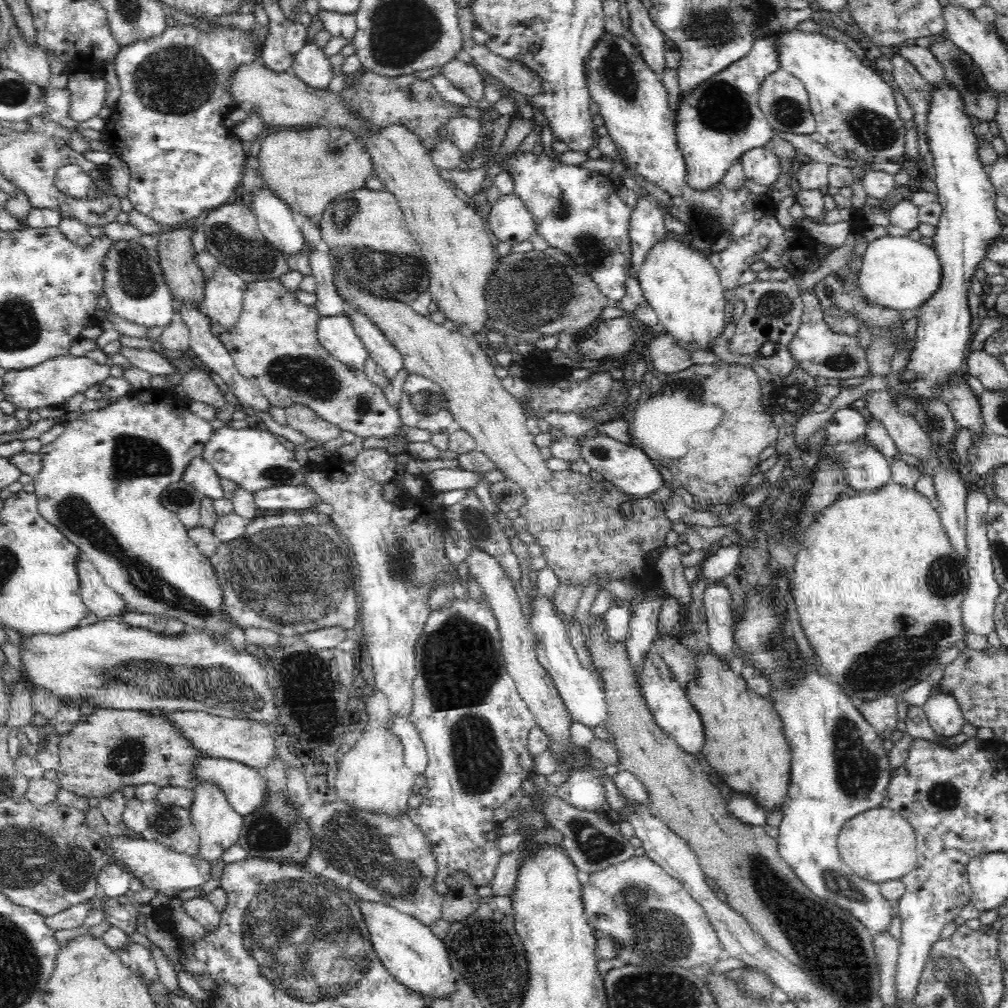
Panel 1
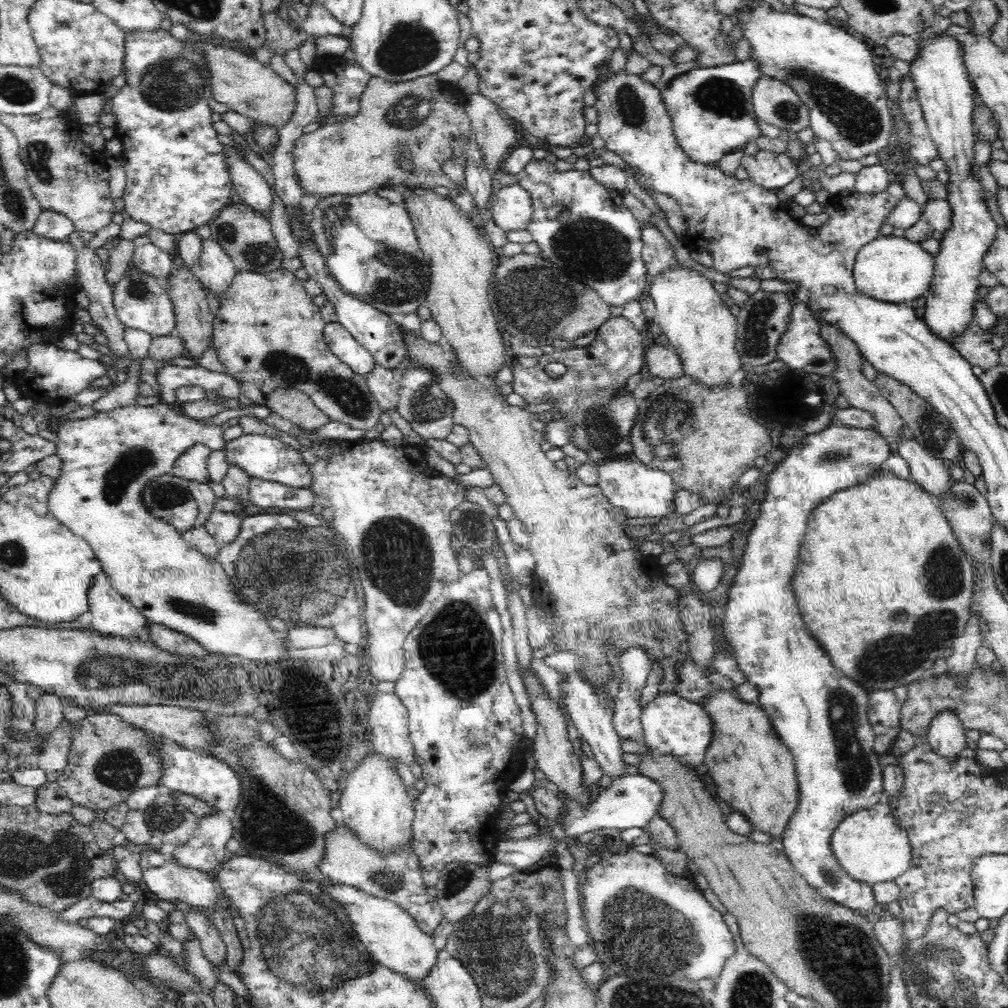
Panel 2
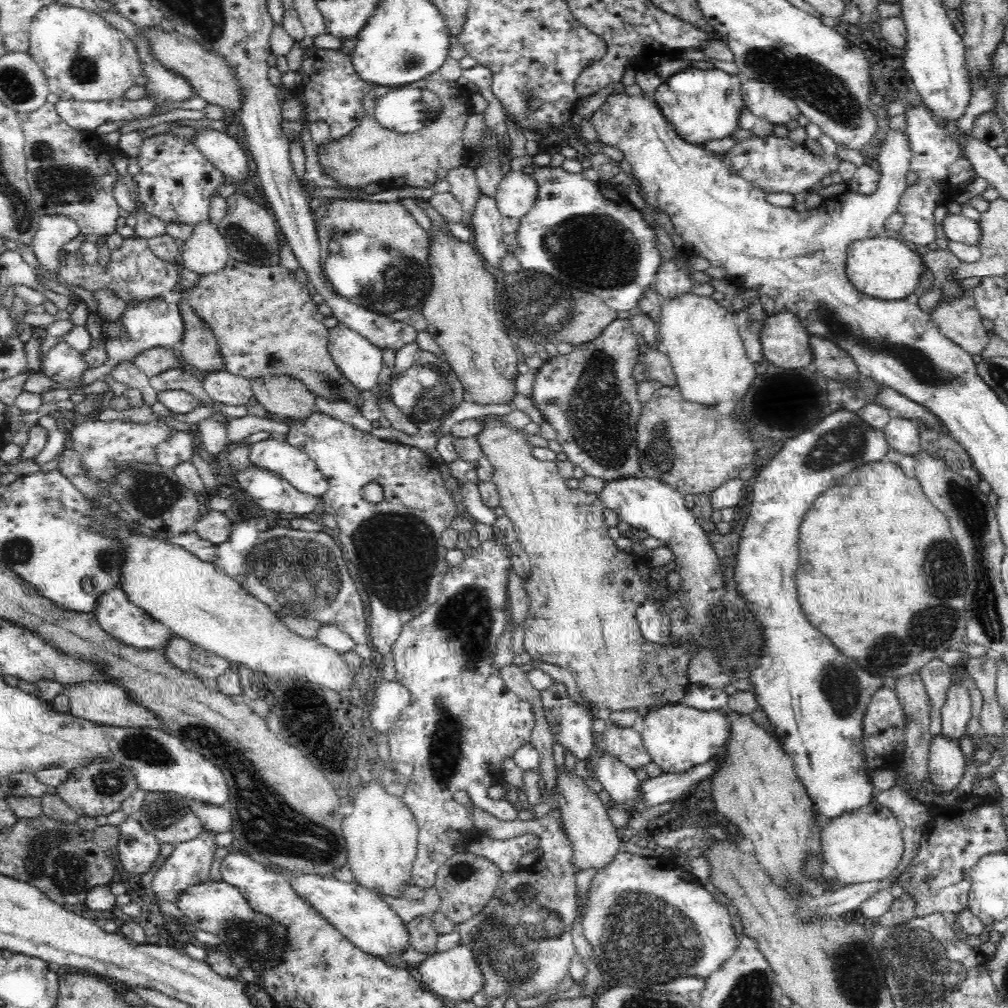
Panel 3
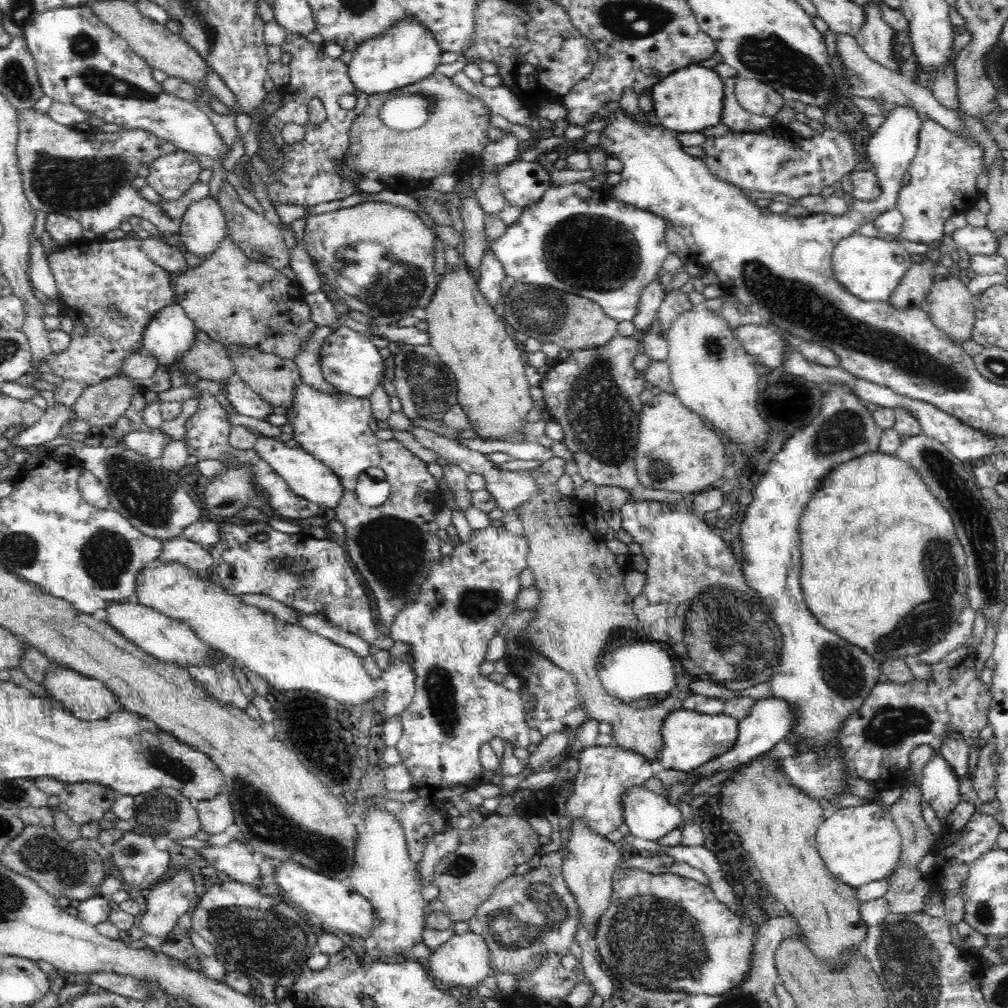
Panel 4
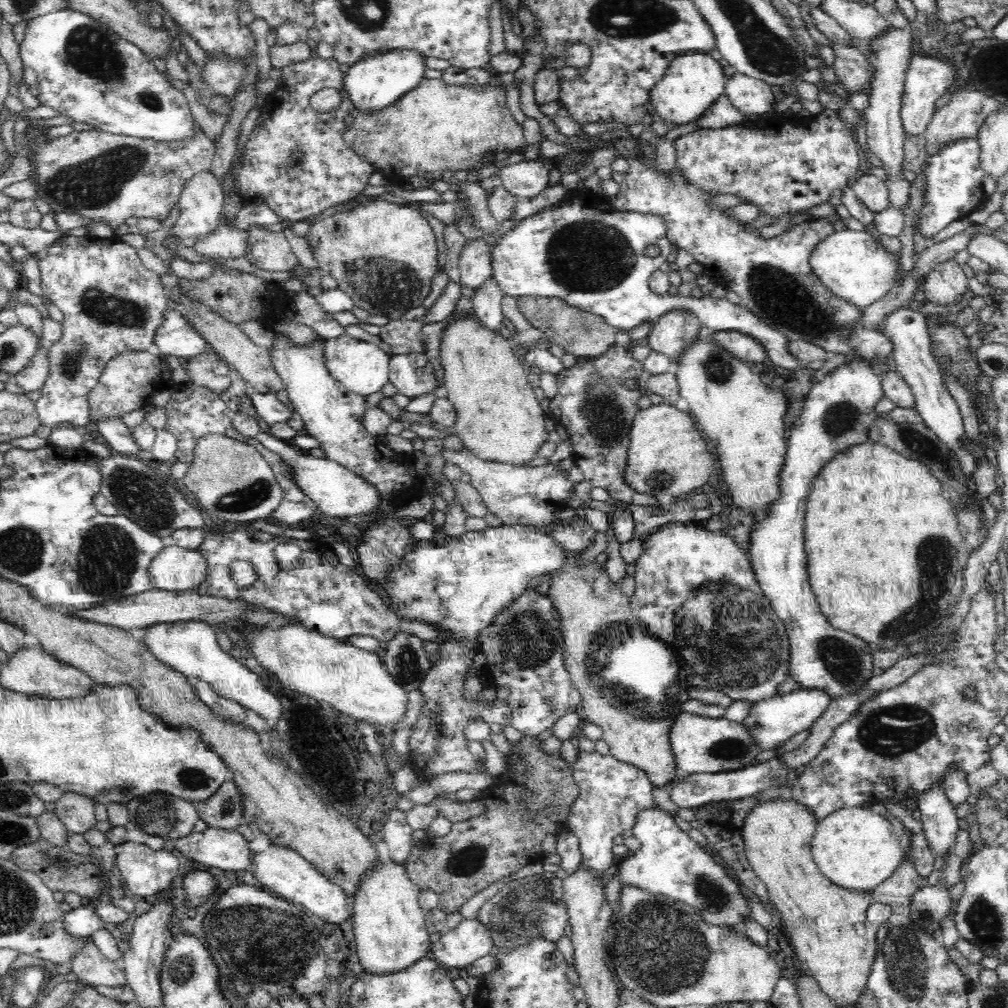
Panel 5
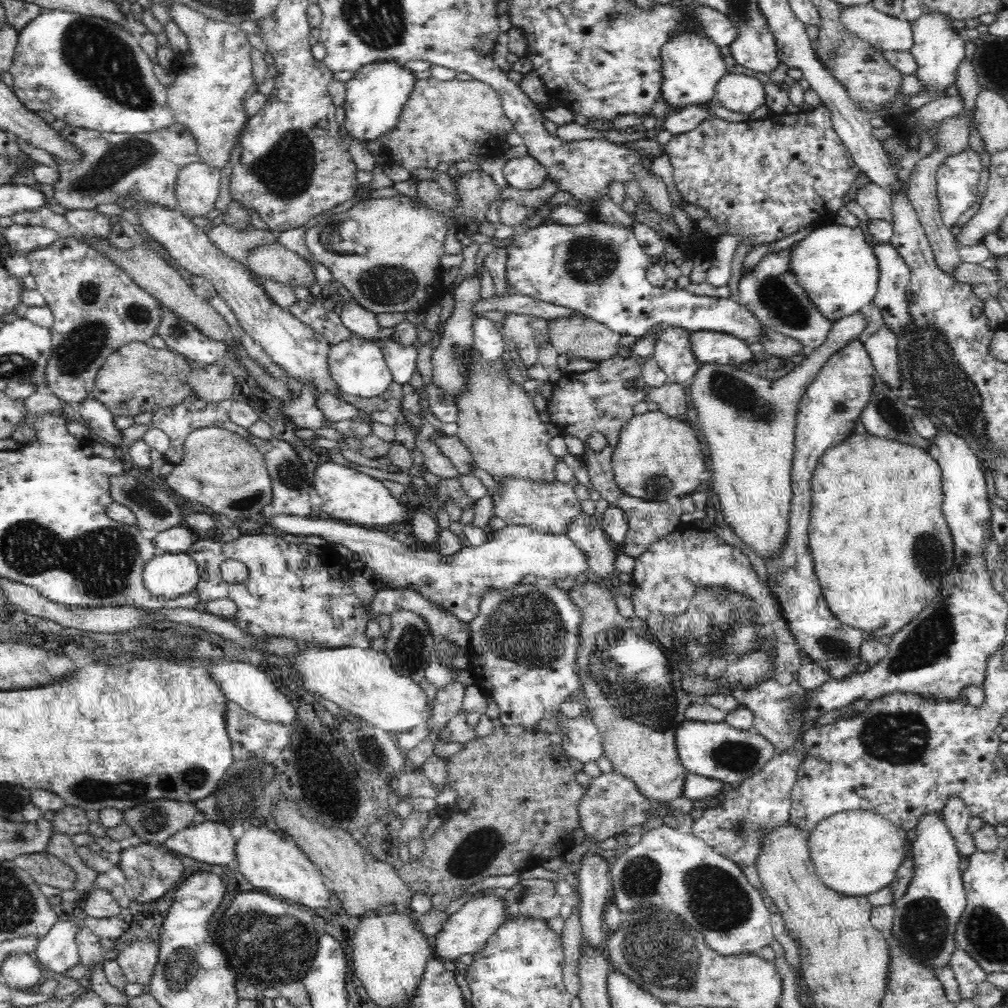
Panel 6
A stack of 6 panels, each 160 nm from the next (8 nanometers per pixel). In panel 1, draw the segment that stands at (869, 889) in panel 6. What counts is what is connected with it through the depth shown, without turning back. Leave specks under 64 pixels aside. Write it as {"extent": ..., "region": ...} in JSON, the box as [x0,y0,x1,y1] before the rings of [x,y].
{"extent":[837,807,917,883],"region":[[[877,807],[854,816],[844,825],[837,838],[842,860],[864,880],[884,883],[901,880],[917,862],[917,844],[912,824],[897,811]]]}

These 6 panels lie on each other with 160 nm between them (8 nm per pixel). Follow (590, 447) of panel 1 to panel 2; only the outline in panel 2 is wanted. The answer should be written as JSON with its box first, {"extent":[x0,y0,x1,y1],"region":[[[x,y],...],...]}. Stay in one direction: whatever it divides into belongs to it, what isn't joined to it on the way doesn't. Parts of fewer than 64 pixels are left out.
{"extent":[598,454,677,517],"region":[[[634,454],[625,459],[606,460],[598,466],[598,486],[602,488],[602,494],[611,505],[622,510],[623,514],[630,517],[637,516],[666,516],[675,514],[673,503],[674,493],[677,489],[673,485],[673,478],[662,469],[647,467]]]}

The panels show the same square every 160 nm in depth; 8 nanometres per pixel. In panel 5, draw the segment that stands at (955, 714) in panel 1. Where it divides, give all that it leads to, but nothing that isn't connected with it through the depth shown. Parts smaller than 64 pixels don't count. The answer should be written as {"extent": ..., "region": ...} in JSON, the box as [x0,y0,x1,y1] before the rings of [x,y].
{"extent":[918,787,961,856],"region":[[[942,787],[930,788],[921,796],[918,807],[921,811],[922,828],[928,840],[932,854],[944,856],[952,850],[956,832],[961,828],[955,814],[955,807],[950,802]]]}

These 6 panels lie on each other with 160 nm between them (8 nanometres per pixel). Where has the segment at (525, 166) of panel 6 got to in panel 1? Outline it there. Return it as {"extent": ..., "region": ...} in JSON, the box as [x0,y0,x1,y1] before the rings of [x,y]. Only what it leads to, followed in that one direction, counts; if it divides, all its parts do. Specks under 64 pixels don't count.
{"extent":[488,192,538,245],"region":[[[516,192],[498,197],[490,207],[488,220],[494,236],[511,245],[529,240],[538,231],[533,215]]]}

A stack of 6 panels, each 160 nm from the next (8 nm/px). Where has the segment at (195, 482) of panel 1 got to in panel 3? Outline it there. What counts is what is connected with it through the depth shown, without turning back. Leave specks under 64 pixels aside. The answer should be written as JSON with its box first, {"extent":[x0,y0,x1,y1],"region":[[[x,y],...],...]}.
{"extent":[156,430,194,468],"region":[[[174,430],[164,442],[156,446],[156,462],[164,468],[174,468],[180,462],[192,462],[194,446],[192,437],[184,431]]]}

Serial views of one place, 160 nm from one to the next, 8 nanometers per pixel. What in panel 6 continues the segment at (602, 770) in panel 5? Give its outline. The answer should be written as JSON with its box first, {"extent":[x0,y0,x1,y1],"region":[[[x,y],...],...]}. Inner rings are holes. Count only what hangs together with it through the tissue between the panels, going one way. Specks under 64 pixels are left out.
{"extent":[577,771,653,947],"region":[[[612,771],[609,774],[602,772],[596,778],[590,778],[590,786],[585,790],[578,808],[580,828],[585,832],[586,844],[596,842],[599,845],[606,838],[616,837],[632,826],[644,825],[649,818],[649,810],[653,806],[650,799],[646,799],[635,784],[618,772]],[[596,850],[581,857],[577,879],[582,896],[579,919],[582,927],[582,945],[600,947],[604,940],[602,919],[611,901],[613,879],[609,871],[610,860]]]}

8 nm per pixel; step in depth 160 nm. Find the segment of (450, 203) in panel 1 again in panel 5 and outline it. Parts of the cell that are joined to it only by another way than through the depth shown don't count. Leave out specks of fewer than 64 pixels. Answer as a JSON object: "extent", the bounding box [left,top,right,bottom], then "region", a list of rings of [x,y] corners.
{"extent":[438,312,548,466],"region":[[[470,312],[453,321],[442,334],[438,354],[445,370],[443,386],[446,387],[448,401],[457,413],[454,431],[466,450],[478,458],[490,463],[524,466],[526,462],[537,457],[538,447],[548,440],[548,434],[544,425],[546,414],[536,400],[532,391],[534,387],[526,379],[522,357],[517,354],[517,348],[510,337],[483,328],[476,313]]]}

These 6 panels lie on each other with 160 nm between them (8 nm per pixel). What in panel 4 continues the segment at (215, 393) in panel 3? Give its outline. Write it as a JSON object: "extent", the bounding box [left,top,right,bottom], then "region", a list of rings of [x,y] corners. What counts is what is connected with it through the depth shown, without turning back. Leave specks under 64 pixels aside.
{"extent":[225,381,274,419],"region":[[[225,381],[226,401],[237,414],[262,419],[274,414],[274,407],[262,400],[244,381]]]}

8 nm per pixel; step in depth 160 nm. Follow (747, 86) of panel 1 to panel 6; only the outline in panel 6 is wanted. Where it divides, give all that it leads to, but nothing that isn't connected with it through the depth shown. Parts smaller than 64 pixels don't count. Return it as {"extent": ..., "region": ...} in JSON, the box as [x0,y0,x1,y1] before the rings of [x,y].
{"extent":[660,14,728,110],"region":[[[695,14],[671,34],[670,40],[662,45],[660,56],[663,60],[661,99],[674,110],[690,104],[704,105],[710,102],[715,98],[718,80],[728,73],[719,47],[701,32],[701,23]]]}

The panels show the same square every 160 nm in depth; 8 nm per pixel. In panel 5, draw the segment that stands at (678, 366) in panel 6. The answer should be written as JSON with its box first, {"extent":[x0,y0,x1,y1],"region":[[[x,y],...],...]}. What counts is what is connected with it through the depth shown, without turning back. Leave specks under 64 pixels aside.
{"extent":[649,313,702,364],"region":[[[668,313],[653,324],[649,333],[649,347],[668,356],[670,364],[677,364],[681,354],[688,350],[702,330],[698,319],[690,313]]]}

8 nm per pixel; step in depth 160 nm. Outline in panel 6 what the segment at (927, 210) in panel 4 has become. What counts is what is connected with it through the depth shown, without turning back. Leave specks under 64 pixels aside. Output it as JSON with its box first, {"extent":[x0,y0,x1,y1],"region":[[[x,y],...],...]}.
{"extent":[936,147,982,229],"region":[[[969,147],[944,158],[936,170],[937,197],[942,222],[951,229],[978,198],[982,172],[980,155]]]}

